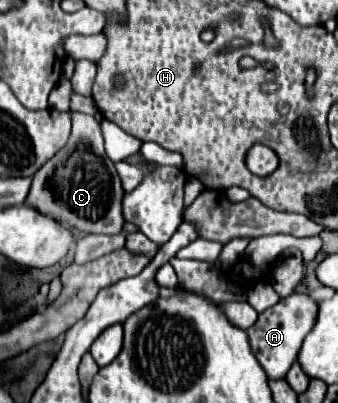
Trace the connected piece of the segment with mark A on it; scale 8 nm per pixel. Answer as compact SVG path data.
M291 293L283 297L277 305L259 313L257 323L247 329L251 351L255 351L255 357L261 367L265 367L269 379L283 379L287 375L289 367L297 359L297 351L301 349L305 335L313 329L313 323L317 321L317 307L319 303L307 293Z

